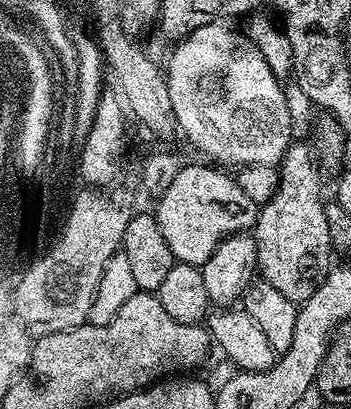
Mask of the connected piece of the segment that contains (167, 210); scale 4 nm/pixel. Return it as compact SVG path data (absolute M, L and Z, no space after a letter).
M185 164L178 171L174 183L170 183L170 188L155 202L158 231L162 231L162 239L166 239L173 258L181 265L204 265L206 259L214 255L220 241L251 230L256 224L258 206L242 191L237 178L227 177L219 173L224 171L208 165Z

